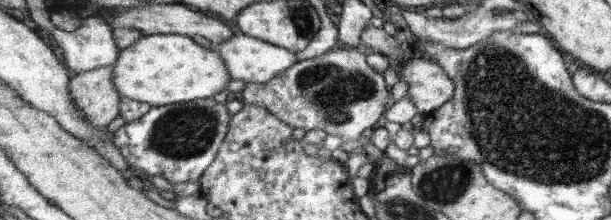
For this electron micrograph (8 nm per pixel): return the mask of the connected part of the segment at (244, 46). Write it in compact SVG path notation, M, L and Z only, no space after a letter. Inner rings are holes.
M244 34L234 35L230 40L222 42L215 49L220 52L220 56L225 62L229 77L248 83L264 84L272 81L274 77L289 69L290 66L298 64L297 54L294 54L294 52Z

